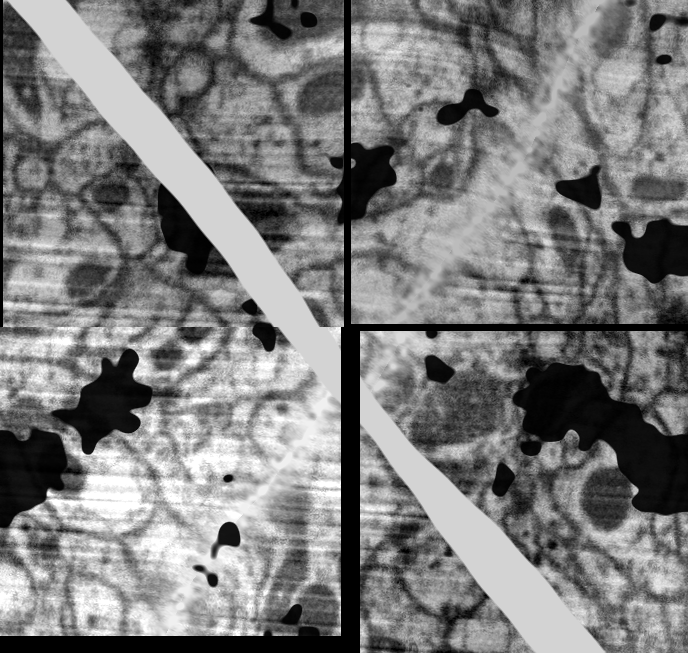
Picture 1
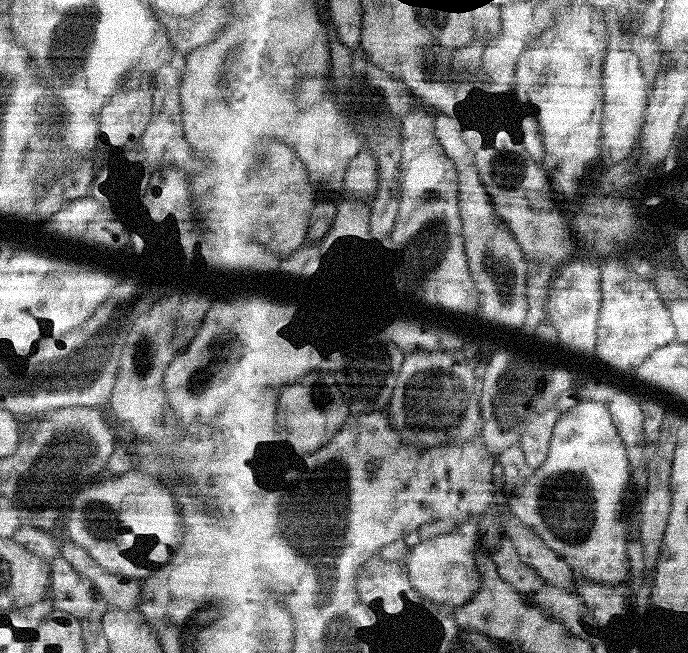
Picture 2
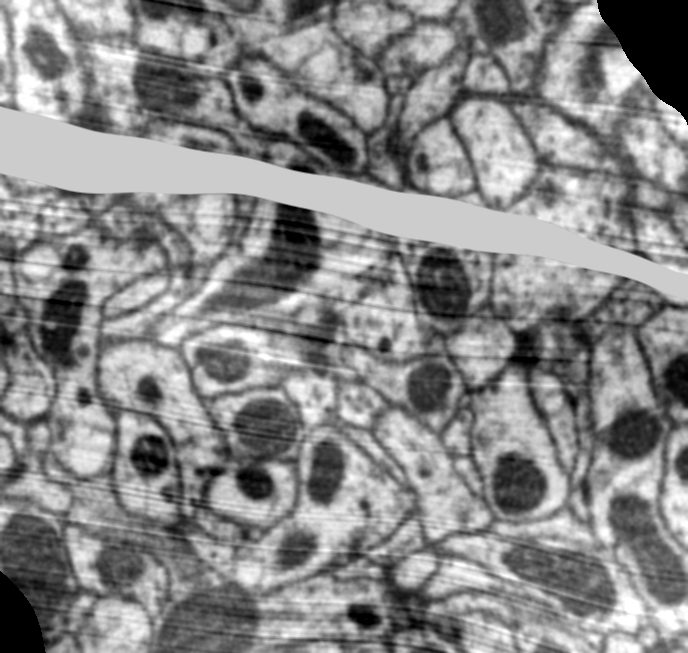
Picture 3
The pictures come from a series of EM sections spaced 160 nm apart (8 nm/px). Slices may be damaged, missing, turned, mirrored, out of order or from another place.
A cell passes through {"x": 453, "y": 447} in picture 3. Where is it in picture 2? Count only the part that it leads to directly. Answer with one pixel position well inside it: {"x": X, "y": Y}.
{"x": 535, "y": 441}

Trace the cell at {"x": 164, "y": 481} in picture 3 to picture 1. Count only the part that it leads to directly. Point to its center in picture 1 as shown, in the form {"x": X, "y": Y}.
{"x": 187, "y": 339}

